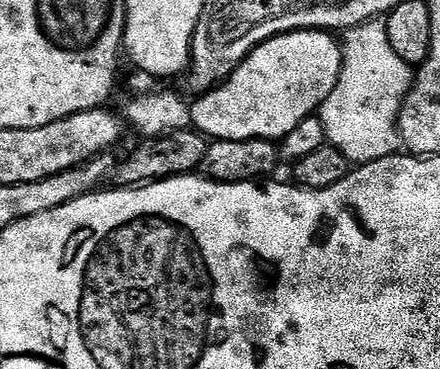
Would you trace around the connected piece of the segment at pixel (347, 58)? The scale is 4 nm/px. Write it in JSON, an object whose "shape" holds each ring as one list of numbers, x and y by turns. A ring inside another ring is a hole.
{"shape":[[383,17,367,19,350,28,342,36,341,46,343,68,339,70,339,80,317,112,327,134,327,143,338,149,351,165,372,163,396,154,401,147,399,111,403,108,403,102,407,100,408,93,411,92,413,68,405,61,401,61,401,57,395,52,393,45,389,45,387,21]]}

